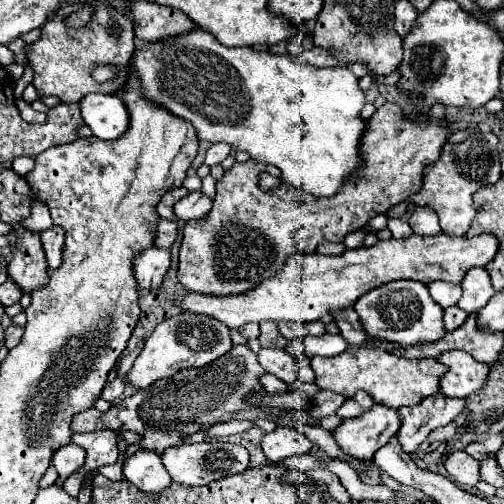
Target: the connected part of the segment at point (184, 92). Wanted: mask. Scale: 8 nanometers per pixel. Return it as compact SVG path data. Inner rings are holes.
M194 28L192 32L186 34L178 34L166 40L158 40L158 42L146 42L142 44L142 48L134 54L134 58L130 60L128 66L130 72L136 72L140 78L140 92L142 98L168 110L170 114L188 120L194 130L198 140L208 140L208 142L226 142L230 144L234 150L244 150L248 152L254 160L266 162L266 164L274 164L282 170L282 180L290 182L292 186L314 194L314 196L332 196L338 192L338 188L342 186L342 182L352 176L352 172L356 172L356 168L360 166L360 158L358 158L358 144L364 132L366 122L360 118L360 110L364 108L364 92L358 88L358 78L350 72L350 68L346 66L334 66L334 68L316 68L310 66L302 56L292 56L290 52L286 54L272 54L272 52L258 52L254 48L228 48L222 46L208 30L204 28Z

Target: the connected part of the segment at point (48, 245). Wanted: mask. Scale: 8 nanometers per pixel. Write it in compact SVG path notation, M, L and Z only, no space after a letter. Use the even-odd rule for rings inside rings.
M52 226L40 234L46 260L50 268L58 268L62 264L62 252L64 252L64 230L60 226Z

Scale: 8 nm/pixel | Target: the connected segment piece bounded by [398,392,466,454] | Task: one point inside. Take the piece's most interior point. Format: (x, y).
(418, 421)

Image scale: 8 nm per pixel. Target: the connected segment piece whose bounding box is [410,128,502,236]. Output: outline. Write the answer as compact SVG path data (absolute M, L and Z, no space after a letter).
M454 128L442 146L440 158L424 168L424 184L418 194L410 198L416 206L428 206L440 216L442 232L450 236L464 236L470 228L470 222L476 214L472 206L472 194L486 186L500 180L500 152L496 150L498 138L492 132L476 130L462 130Z

